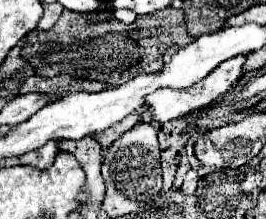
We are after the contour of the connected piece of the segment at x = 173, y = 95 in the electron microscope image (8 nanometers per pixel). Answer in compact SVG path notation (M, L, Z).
M237 56L237 58L229 58L225 62L221 62L221 68L215 68L213 72L209 72L209 76L205 76L205 80L199 80L197 84L189 86L189 88L159 88L157 92L145 96L145 104L149 106L151 116L157 122L169 122L175 120L179 116L185 116L197 108L203 108L207 104L211 104L215 98L219 98L221 94L225 94L229 90L229 86L241 76L241 66L245 62L245 56Z

